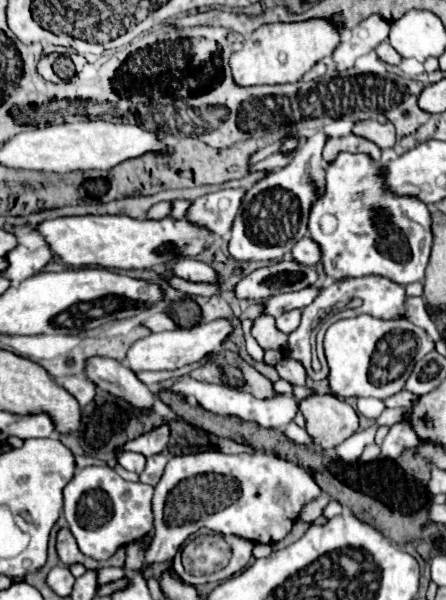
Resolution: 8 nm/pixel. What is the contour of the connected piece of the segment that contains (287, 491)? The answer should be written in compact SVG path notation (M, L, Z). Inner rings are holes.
M210 450L200 454L174 456L168 460L160 482L154 486L154 540L146 550L146 564L170 562L180 546L200 528L208 528L222 536L234 534L256 544L276 544L290 534L292 524L300 516L302 508L320 496L322 488L314 482L310 472L264 450L256 450L254 454L222 454L220 450Z

